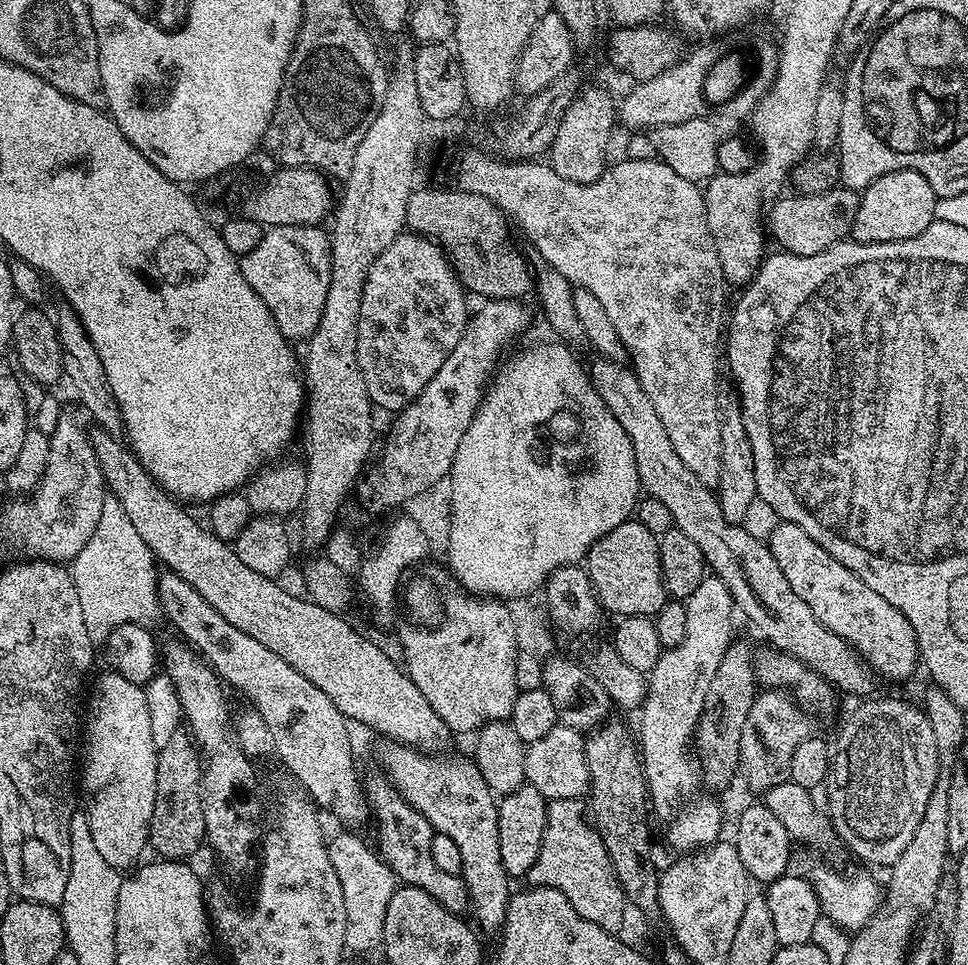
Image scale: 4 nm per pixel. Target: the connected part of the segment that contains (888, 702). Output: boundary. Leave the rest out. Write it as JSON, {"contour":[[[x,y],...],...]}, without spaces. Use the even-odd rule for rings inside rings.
{"contour":[[[884,696],[881,700],[877,698],[868,698],[860,704],[844,720],[844,725],[840,728],[840,733],[834,740],[834,751],[832,753],[832,767],[828,769],[828,779],[826,789],[828,788],[828,808],[827,815],[831,821],[831,831],[840,835],[840,840],[857,856],[860,860],[865,860],[868,864],[891,864],[899,858],[902,850],[910,846],[910,838],[914,838],[914,830],[918,830],[918,822],[922,822],[922,814],[926,814],[926,802],[930,802],[930,794],[936,785],[936,779],[940,773],[940,763],[938,762],[938,746],[934,742],[934,730],[930,730],[930,722],[926,714],[916,705],[907,704],[904,700],[895,700],[892,696]]]}

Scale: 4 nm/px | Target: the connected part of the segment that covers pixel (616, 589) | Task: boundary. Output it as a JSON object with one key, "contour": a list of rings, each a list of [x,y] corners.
{"contour":[[[629,518],[622,526],[610,530],[610,534],[594,542],[586,557],[586,571],[597,601],[607,611],[609,608],[617,612],[617,617],[655,617],[666,603],[660,569],[660,541],[635,518]]]}

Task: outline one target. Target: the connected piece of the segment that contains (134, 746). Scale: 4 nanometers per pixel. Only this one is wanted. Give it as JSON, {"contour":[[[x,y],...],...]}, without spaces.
{"contour":[[[115,670],[98,677],[92,697],[86,700],[82,732],[82,804],[88,813],[94,847],[110,866],[131,869],[141,859],[144,848],[146,852],[149,847],[148,831],[158,778],[158,750],[150,730],[150,706],[144,688],[130,682],[130,678],[122,678]]]}

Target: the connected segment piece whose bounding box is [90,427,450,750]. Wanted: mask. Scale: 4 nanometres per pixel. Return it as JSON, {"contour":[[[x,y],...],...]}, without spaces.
{"contour":[[[93,427],[90,439],[92,449],[96,451],[96,461],[100,463],[104,475],[107,491],[122,504],[131,525],[138,530],[139,537],[152,551],[156,560],[167,571],[190,582],[190,586],[198,590],[198,594],[202,594],[202,598],[206,598],[206,602],[210,602],[210,606],[214,606],[214,610],[218,610],[218,614],[222,614],[222,618],[226,618],[230,626],[238,626],[242,634],[250,634],[250,638],[258,638],[258,642],[262,642],[266,650],[274,650],[274,654],[294,666],[294,670],[298,670],[302,678],[314,682],[314,686],[318,686],[318,690],[322,690],[322,694],[326,694],[326,698],[330,698],[349,721],[357,720],[358,723],[381,732],[389,741],[407,744],[409,748],[447,749],[444,747],[448,744],[450,733],[446,722],[442,722],[442,718],[434,714],[434,706],[426,702],[422,690],[414,686],[407,671],[398,664],[396,668],[395,662],[374,641],[367,640],[358,629],[351,628],[341,613],[322,610],[322,606],[307,598],[299,600],[298,597],[291,596],[282,585],[276,584],[280,582],[273,577],[250,570],[250,566],[245,566],[242,558],[238,558],[235,547],[229,541],[215,536],[203,523],[200,525],[187,512],[187,507],[169,496],[153,480],[151,474],[140,465],[140,460],[133,455],[131,447],[125,446],[117,437],[106,434],[101,428]]]}

